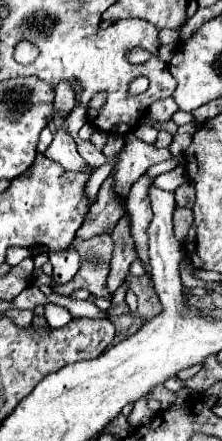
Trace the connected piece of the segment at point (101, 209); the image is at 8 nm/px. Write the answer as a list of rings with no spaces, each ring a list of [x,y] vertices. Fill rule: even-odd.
[[[108,177],[98,191],[96,203],[90,207],[86,225],[78,229],[76,239],[88,241],[98,235],[110,235],[122,215],[124,215],[124,203],[118,197],[114,197],[114,191],[110,189],[110,177]]]

